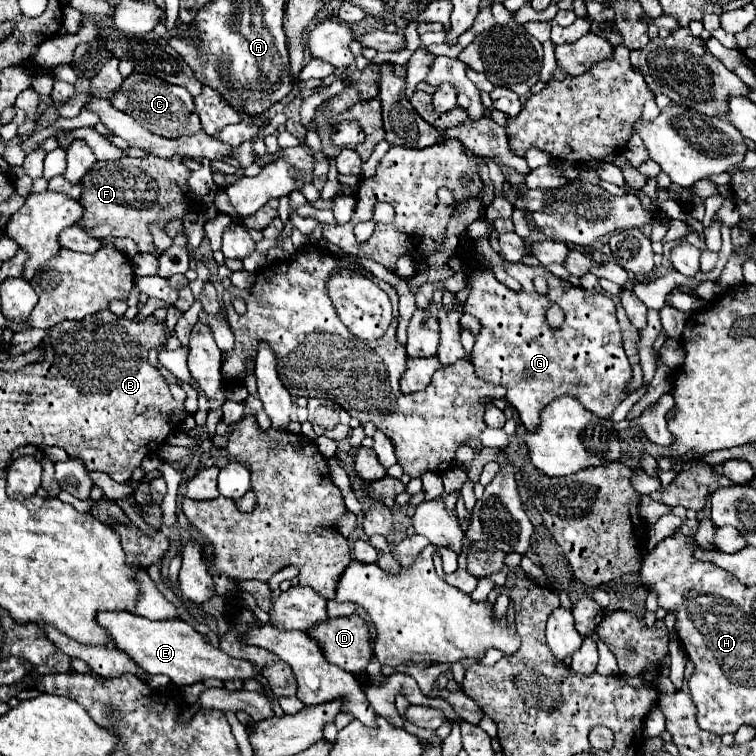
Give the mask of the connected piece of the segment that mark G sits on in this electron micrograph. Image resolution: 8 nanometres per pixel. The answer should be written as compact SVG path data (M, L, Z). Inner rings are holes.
M504 262L504 268L510 276L514 276L522 290L514 292L506 288L502 282L494 278L492 270L482 270L472 280L470 296L464 304L464 312L476 316L480 320L480 339L476 339L472 349L470 362L474 364L474 372L478 378L492 382L492 384L504 384L508 388L506 400L518 410L518 416L526 430L536 430L540 422L540 412L544 406L548 406L552 400L560 396L574 396L578 402L594 412L600 418L610 418L614 408L628 396L626 384L630 382L632 368L628 364L628 358L622 348L622 336L620 326L616 320L616 306L606 294L594 294L584 288L572 286L568 280L560 280L554 274L550 274L546 268L536 266L524 266L524 264L512 264ZM544 276L548 284L548 292L542 296L534 288L534 278ZM552 304L558 304L564 310L564 322L558 328L552 328L546 322L546 312Z

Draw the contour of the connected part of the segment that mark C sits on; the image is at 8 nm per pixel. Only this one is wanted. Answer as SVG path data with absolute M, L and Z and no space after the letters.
M138 72L130 74L124 80L122 90L114 96L112 104L114 104L114 108L124 110L132 118L138 118L140 122L146 124L146 128L150 128L154 134L160 134L164 138L192 136L202 130L200 122L198 122L198 114L194 110L192 96L188 94L188 90L182 86L172 86L168 82L164 84L162 80L148 76L148 74L138 74Z

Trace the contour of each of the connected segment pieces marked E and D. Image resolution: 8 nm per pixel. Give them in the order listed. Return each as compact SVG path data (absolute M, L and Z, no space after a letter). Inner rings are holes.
M102 610L96 616L98 626L102 626L112 638L114 646L122 650L136 666L142 666L146 674L166 674L178 686L218 678L218 680L250 680L260 676L260 672L246 660L236 660L224 654L220 648L204 642L204 638L184 620L148 620L134 616L130 612Z
M358 614L320 622L306 634L322 646L328 662L344 668L346 672L356 674L364 670L372 658L372 648L368 644L370 632Z

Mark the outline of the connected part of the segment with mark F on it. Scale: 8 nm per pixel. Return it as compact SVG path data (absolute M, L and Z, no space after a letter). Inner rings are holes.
M148 156L148 158L122 158L116 162L94 162L90 170L84 174L82 182L82 208L86 214L82 214L82 226L92 238L104 240L104 238L132 238L138 246L140 252L154 252L152 236L148 230L148 224L158 224L164 228L172 218L184 218L186 206L190 206L190 192L188 192L188 180L190 170L182 164L180 156L172 158L158 158L158 156Z

